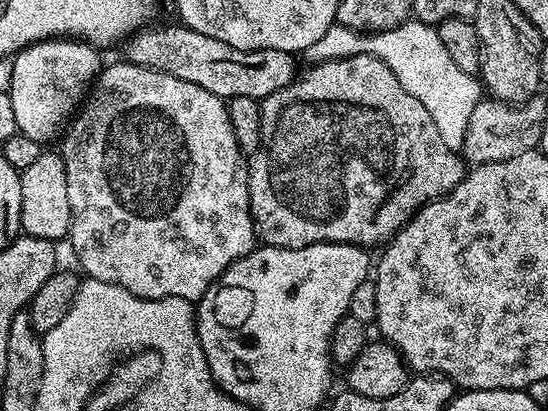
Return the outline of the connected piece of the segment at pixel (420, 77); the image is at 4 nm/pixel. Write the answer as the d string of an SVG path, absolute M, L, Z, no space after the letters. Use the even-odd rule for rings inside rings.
M409 19L390 31L358 33L335 24L326 31L326 35L322 35L322 39L310 43L302 57L308 60L309 66L314 66L321 61L346 59L363 53L382 59L382 63L394 71L398 83L402 83L402 87L406 87L406 91L410 91L410 95L414 95L414 99L418 99L418 103L430 111L430 119L434 119L446 147L463 150L466 123L470 123L470 115L482 99L482 85L473 74L458 71L458 67L448 60L446 51L440 48L440 40L433 26Z

